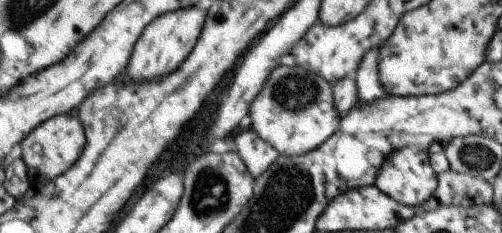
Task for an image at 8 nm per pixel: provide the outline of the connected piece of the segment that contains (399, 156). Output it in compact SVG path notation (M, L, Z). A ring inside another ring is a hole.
M411 147L400 148L394 150L381 163L373 185L399 204L414 207L426 201L434 193L437 186L435 175L436 172L432 169L426 152Z

